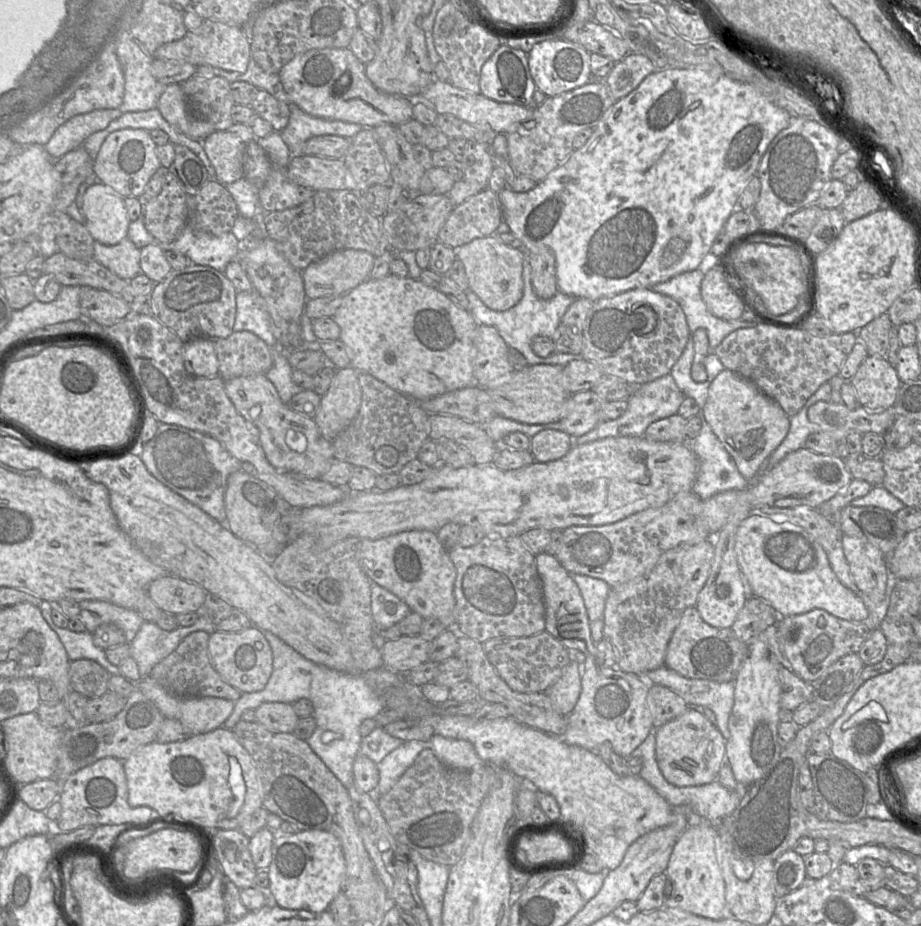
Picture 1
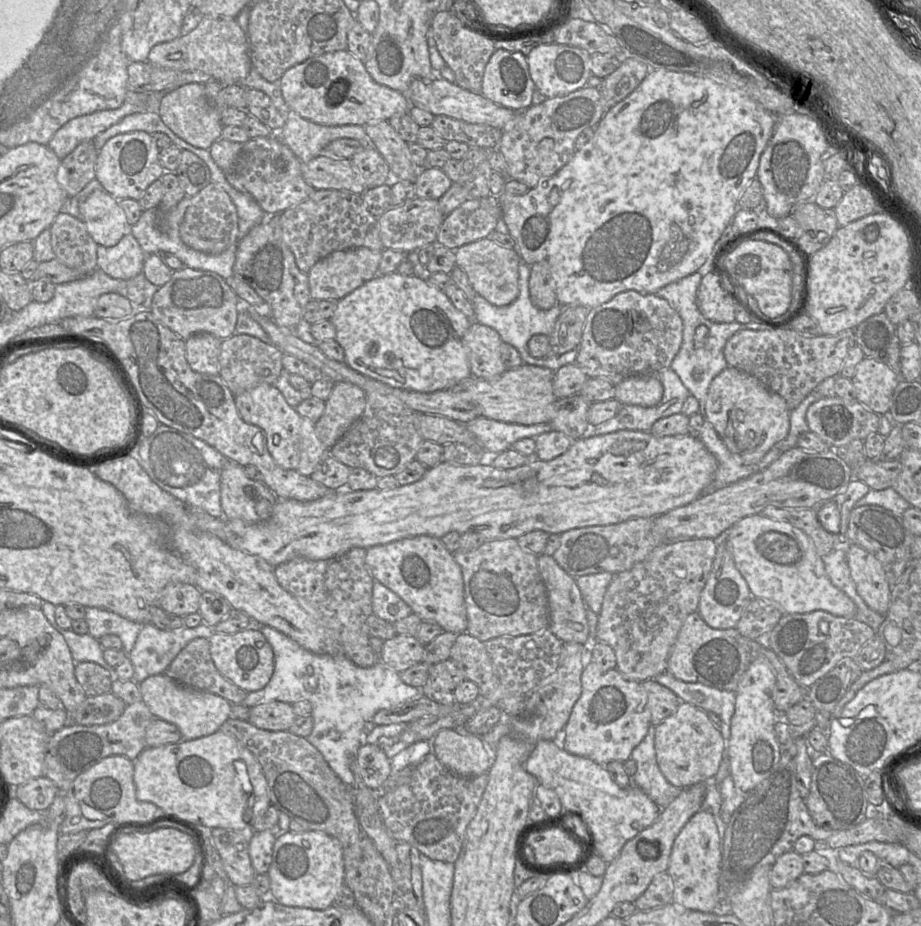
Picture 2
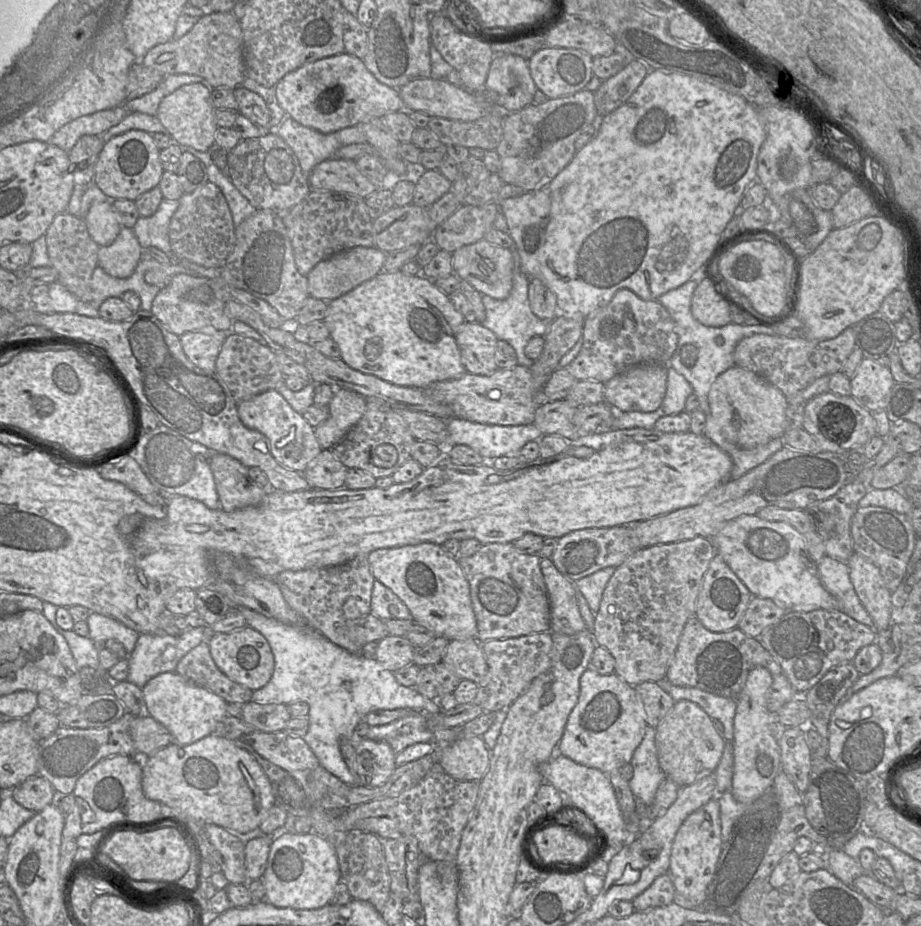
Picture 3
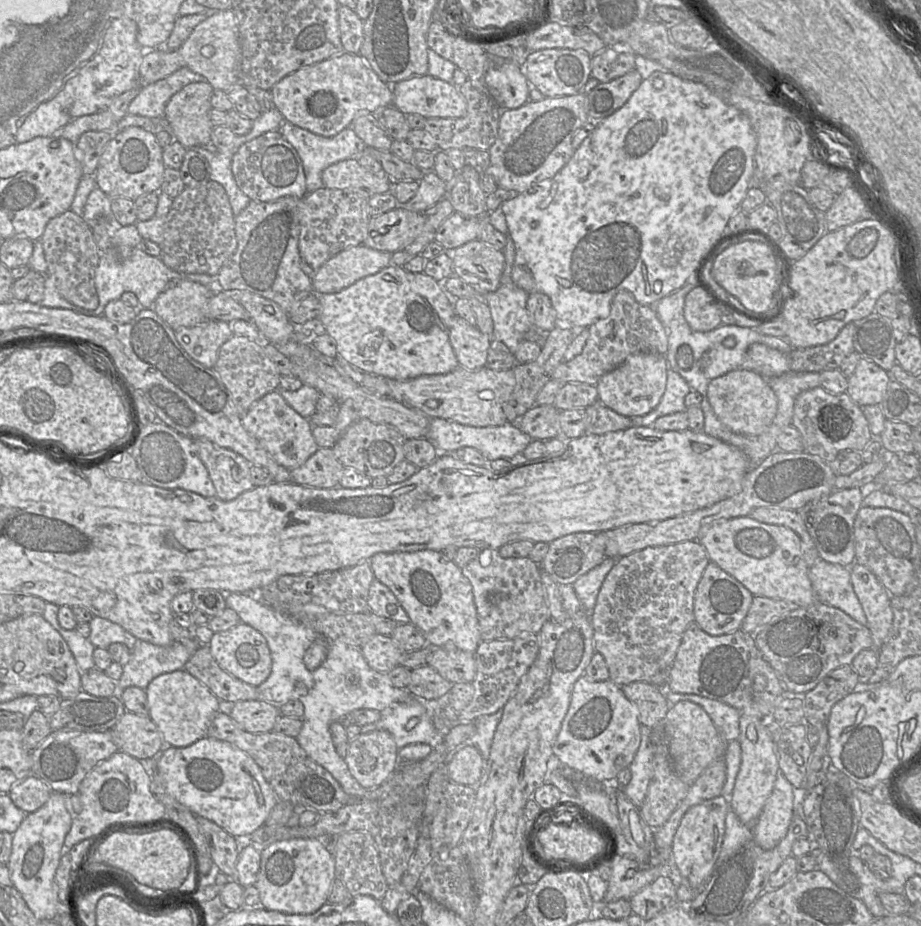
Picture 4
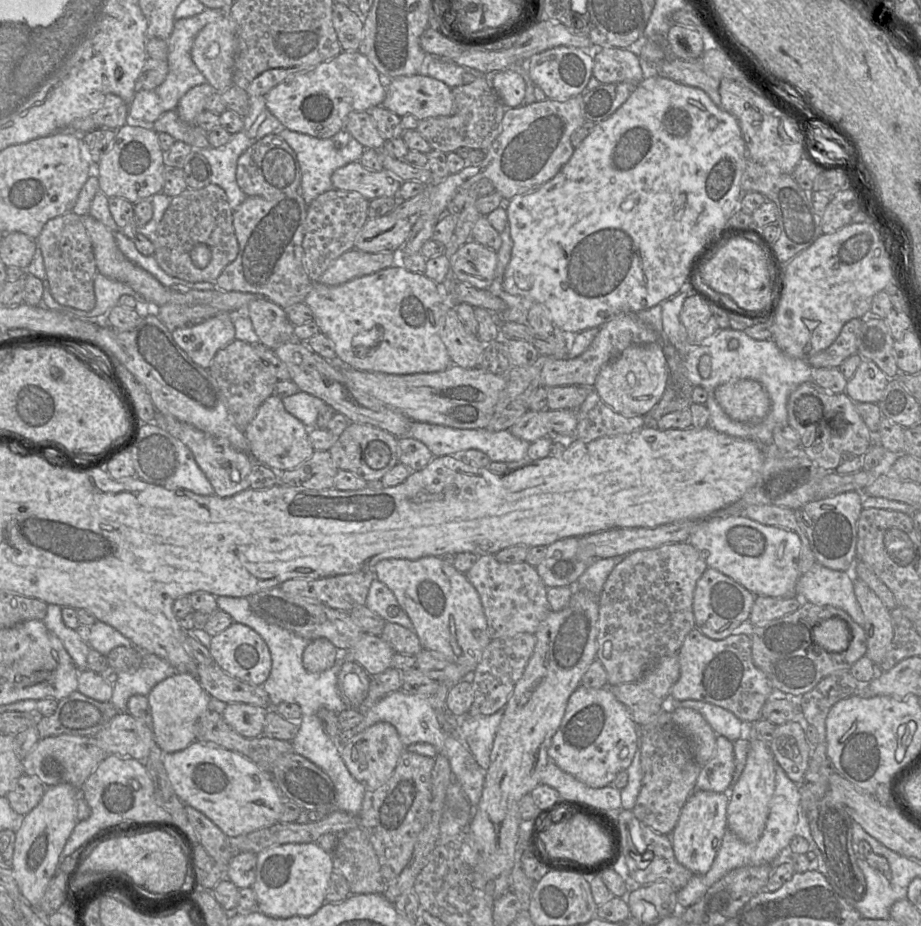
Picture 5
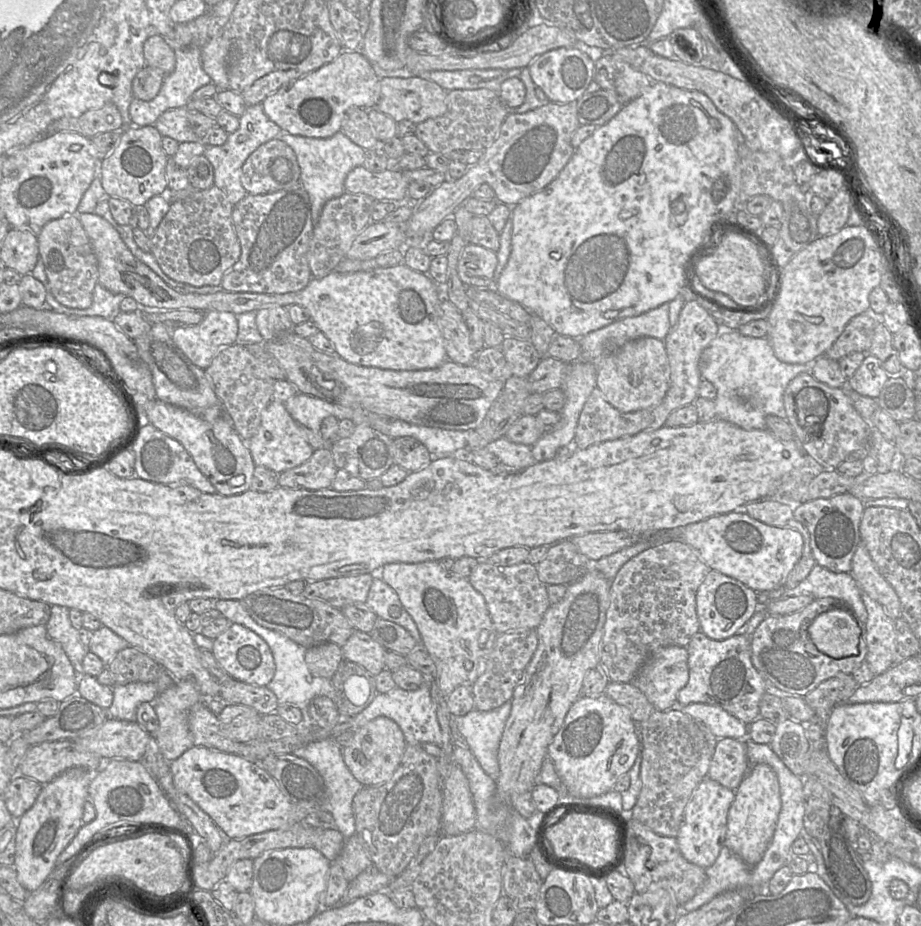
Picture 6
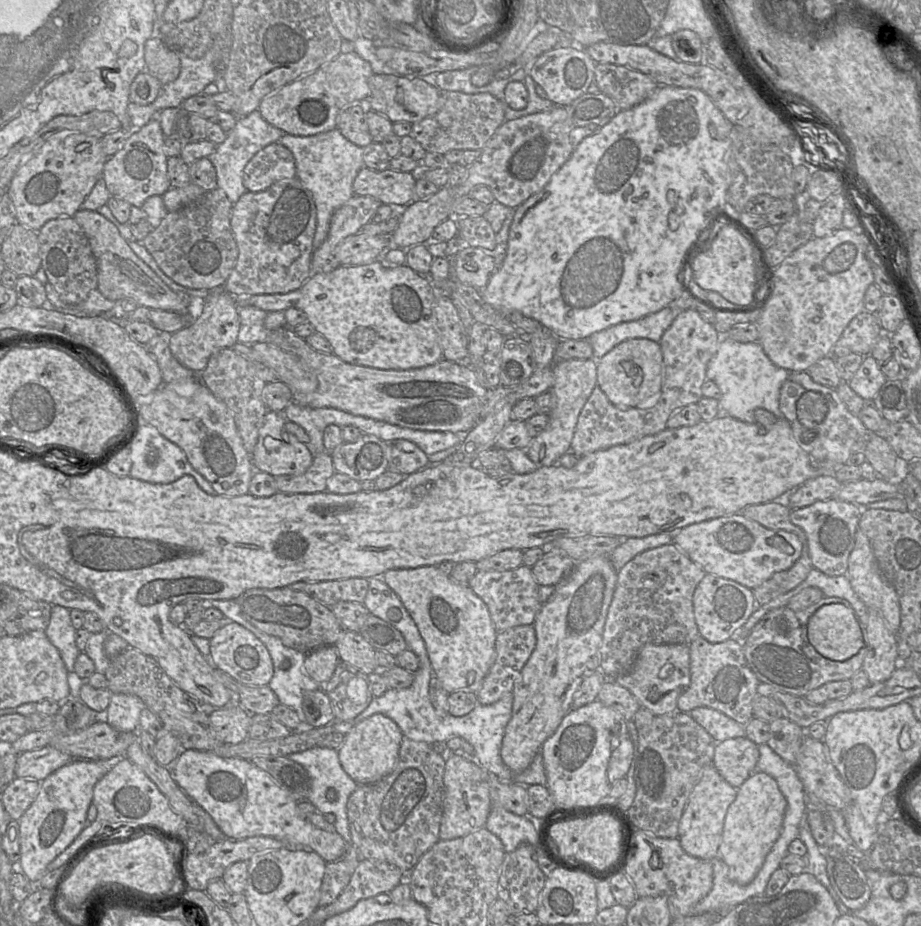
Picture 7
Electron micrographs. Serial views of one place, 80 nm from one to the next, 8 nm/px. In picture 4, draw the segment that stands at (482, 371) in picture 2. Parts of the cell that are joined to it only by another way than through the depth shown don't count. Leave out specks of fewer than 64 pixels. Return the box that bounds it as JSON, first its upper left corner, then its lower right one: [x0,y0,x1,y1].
[449,315,491,371]

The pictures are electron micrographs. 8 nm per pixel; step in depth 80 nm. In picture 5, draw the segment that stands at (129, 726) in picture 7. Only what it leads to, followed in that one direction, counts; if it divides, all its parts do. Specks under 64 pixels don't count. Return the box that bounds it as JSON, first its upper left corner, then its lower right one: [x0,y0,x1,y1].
[111,653,176,713]

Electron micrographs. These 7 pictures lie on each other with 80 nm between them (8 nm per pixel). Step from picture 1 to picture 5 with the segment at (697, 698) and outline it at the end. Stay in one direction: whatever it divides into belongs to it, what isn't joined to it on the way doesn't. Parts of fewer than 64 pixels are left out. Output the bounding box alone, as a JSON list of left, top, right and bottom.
[663,695,751,742]

